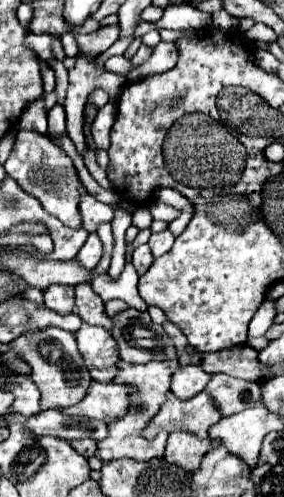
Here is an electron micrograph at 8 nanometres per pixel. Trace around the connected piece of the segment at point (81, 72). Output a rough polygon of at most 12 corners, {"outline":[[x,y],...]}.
{"outline":[[76,57],[66,95],[68,137],[80,157],[86,149],[82,111],[103,88],[119,97],[126,78]]}

